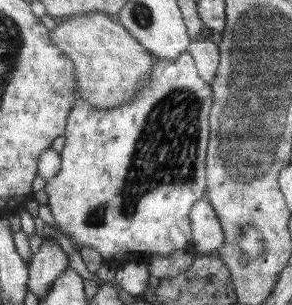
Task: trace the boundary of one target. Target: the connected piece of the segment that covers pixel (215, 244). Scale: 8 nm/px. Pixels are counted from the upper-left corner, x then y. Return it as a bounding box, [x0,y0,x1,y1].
[191,199,227,255]

